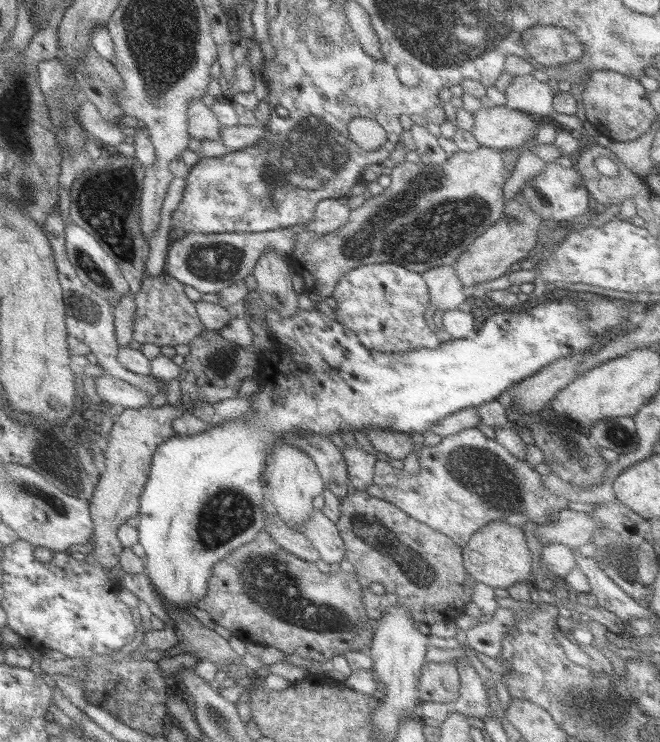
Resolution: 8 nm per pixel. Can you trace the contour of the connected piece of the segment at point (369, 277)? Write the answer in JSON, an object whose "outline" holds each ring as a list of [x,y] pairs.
{"outline":[[[373,264],[353,268],[335,286],[330,296],[332,309],[339,321],[348,328],[362,346],[380,354],[417,349],[433,349],[442,338],[427,327],[423,314],[429,296],[419,273],[409,272],[395,264]]]}

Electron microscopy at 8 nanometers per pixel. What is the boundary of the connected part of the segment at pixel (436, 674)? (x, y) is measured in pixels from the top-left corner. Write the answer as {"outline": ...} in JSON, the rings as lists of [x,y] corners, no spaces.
{"outline":[[[425,661],[417,684],[419,702],[453,703],[458,696],[459,684],[458,672],[453,661]]]}

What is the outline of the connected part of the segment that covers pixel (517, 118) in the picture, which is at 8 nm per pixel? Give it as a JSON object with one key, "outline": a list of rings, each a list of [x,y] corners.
{"outline":[[[505,105],[481,106],[471,112],[473,125],[469,131],[481,147],[495,150],[508,150],[522,147],[535,136],[539,123],[530,115]]]}

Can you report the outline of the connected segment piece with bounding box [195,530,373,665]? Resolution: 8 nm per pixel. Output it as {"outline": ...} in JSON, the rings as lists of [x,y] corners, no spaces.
{"outline":[[[261,530],[249,542],[233,549],[225,558],[212,566],[207,581],[206,595],[195,607],[205,610],[215,625],[222,626],[243,643],[268,646],[283,654],[309,658],[327,665],[332,656],[347,650],[366,652],[372,637],[362,607],[362,594],[355,575],[339,572],[323,573],[310,562],[301,560],[285,550]]]}

